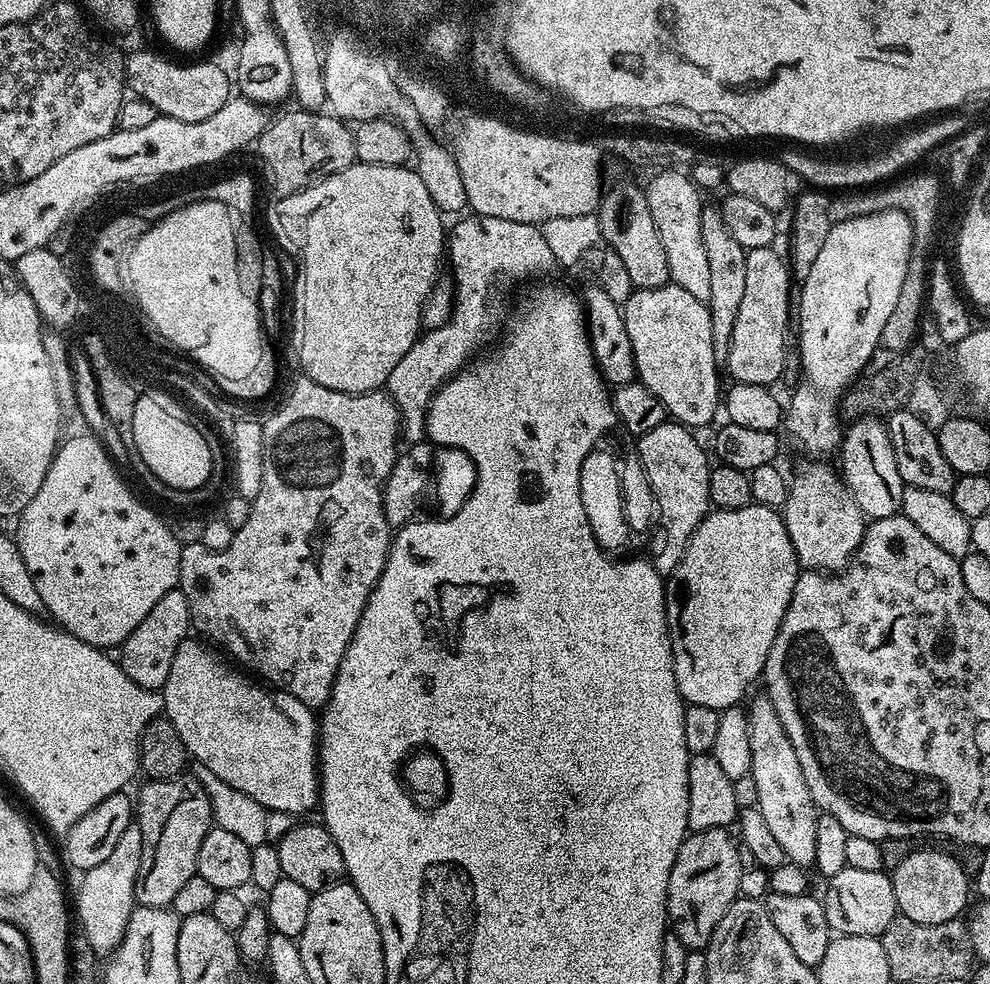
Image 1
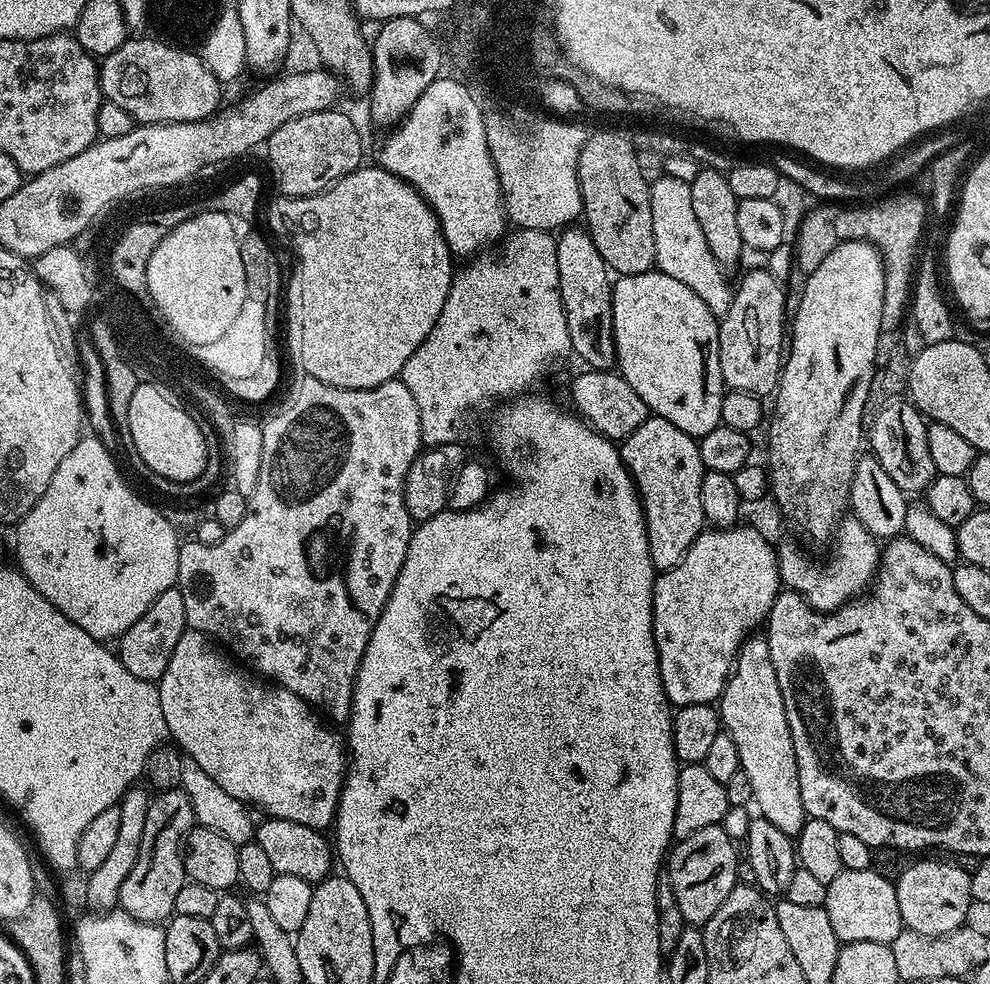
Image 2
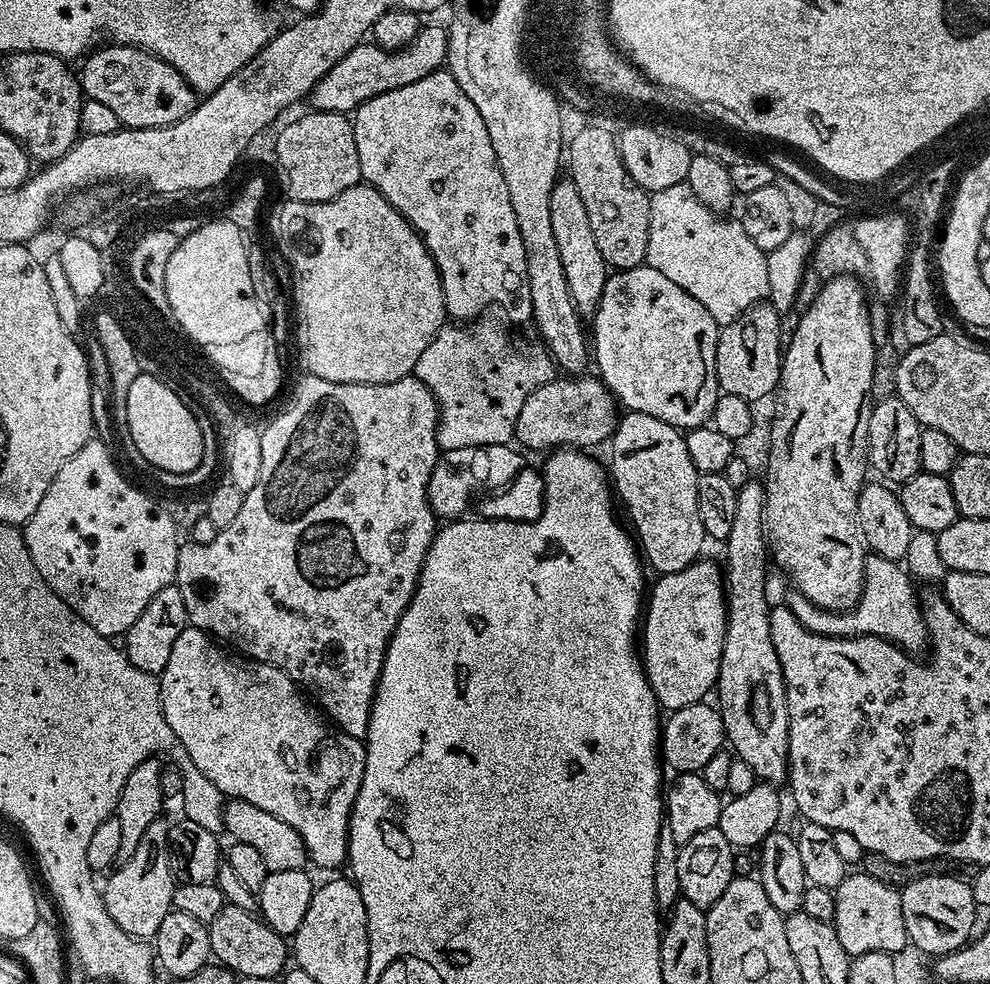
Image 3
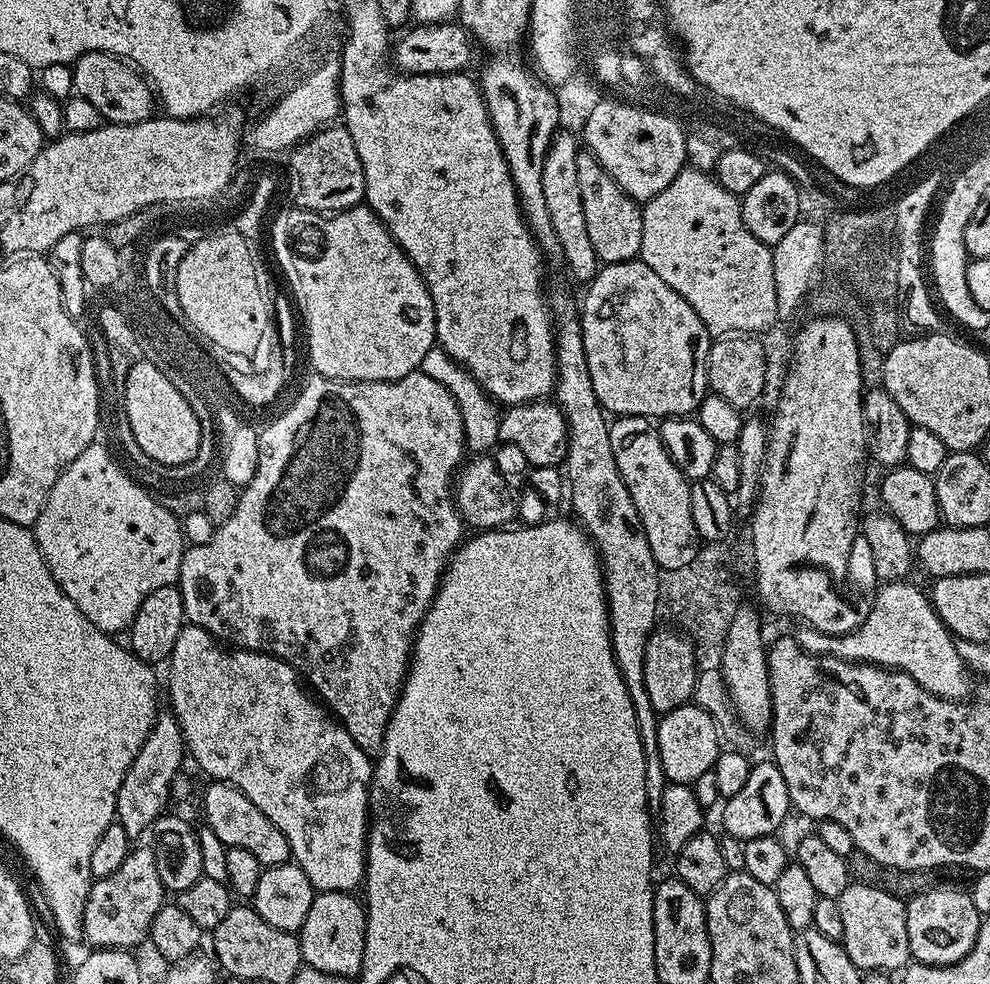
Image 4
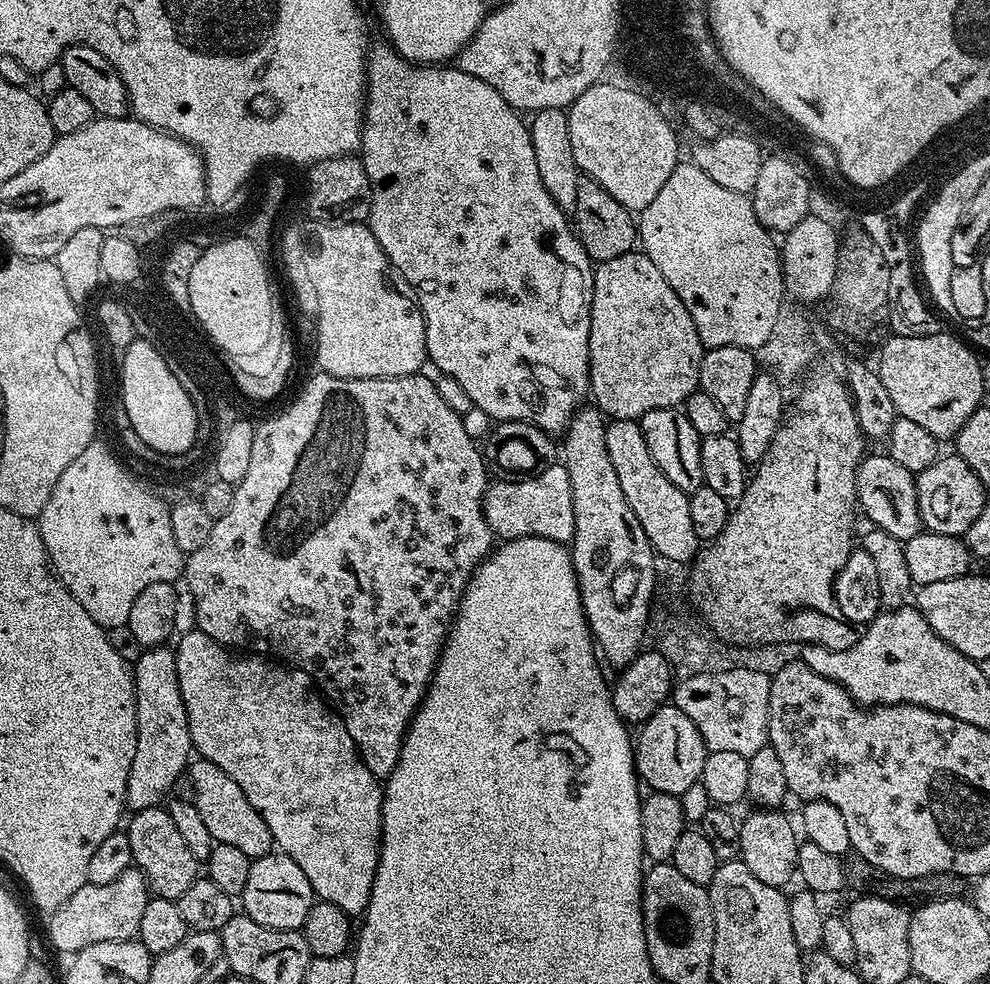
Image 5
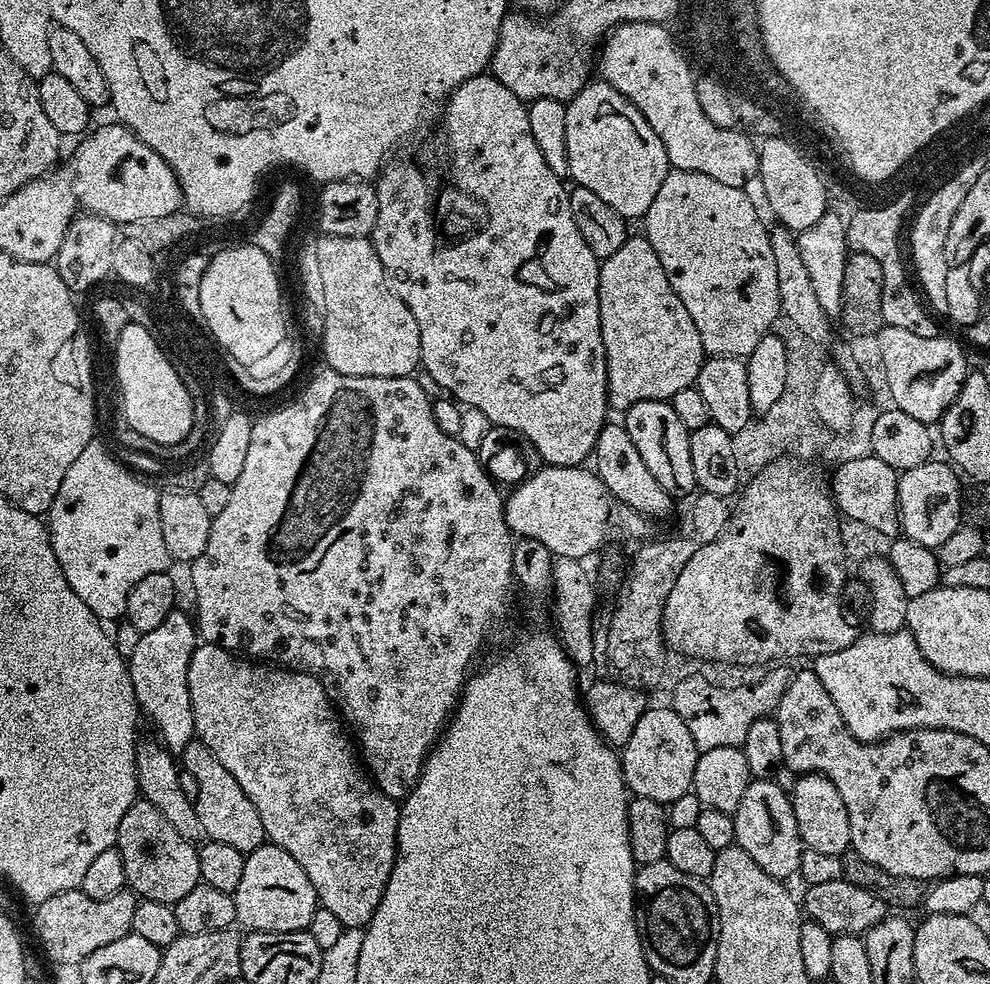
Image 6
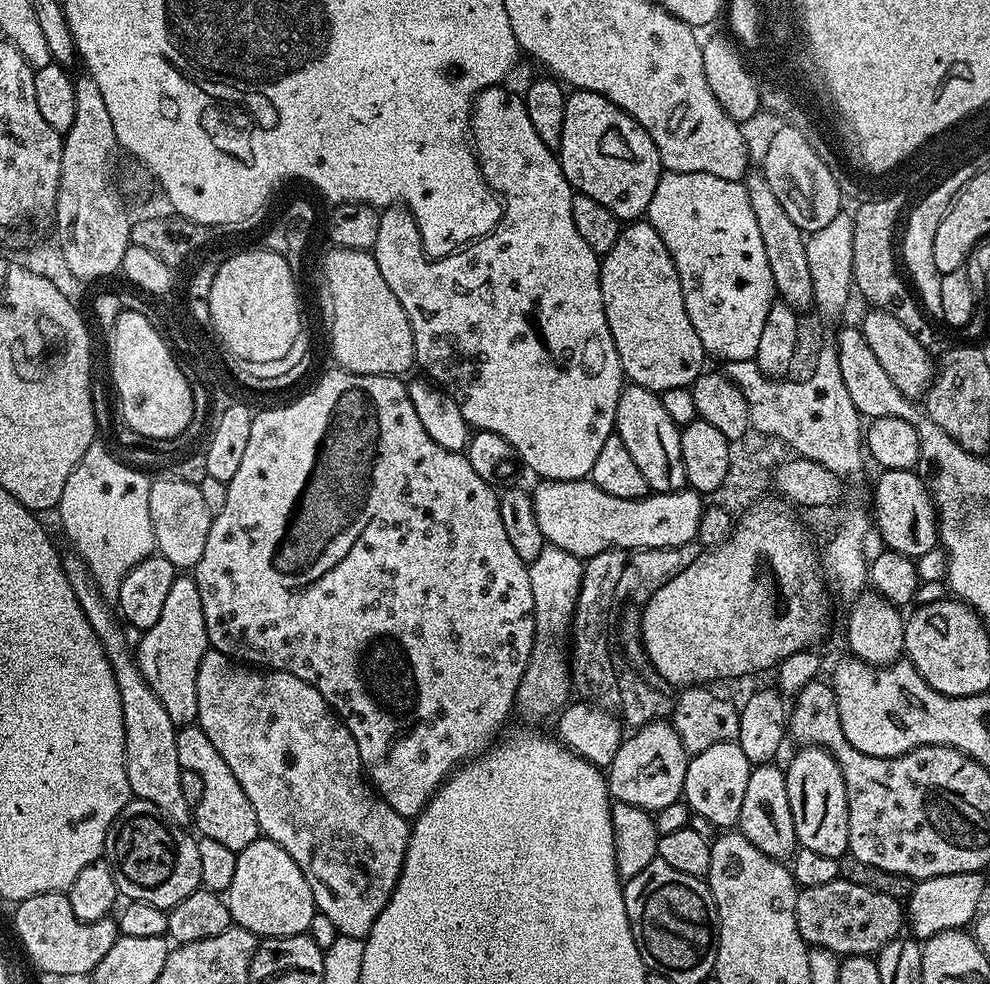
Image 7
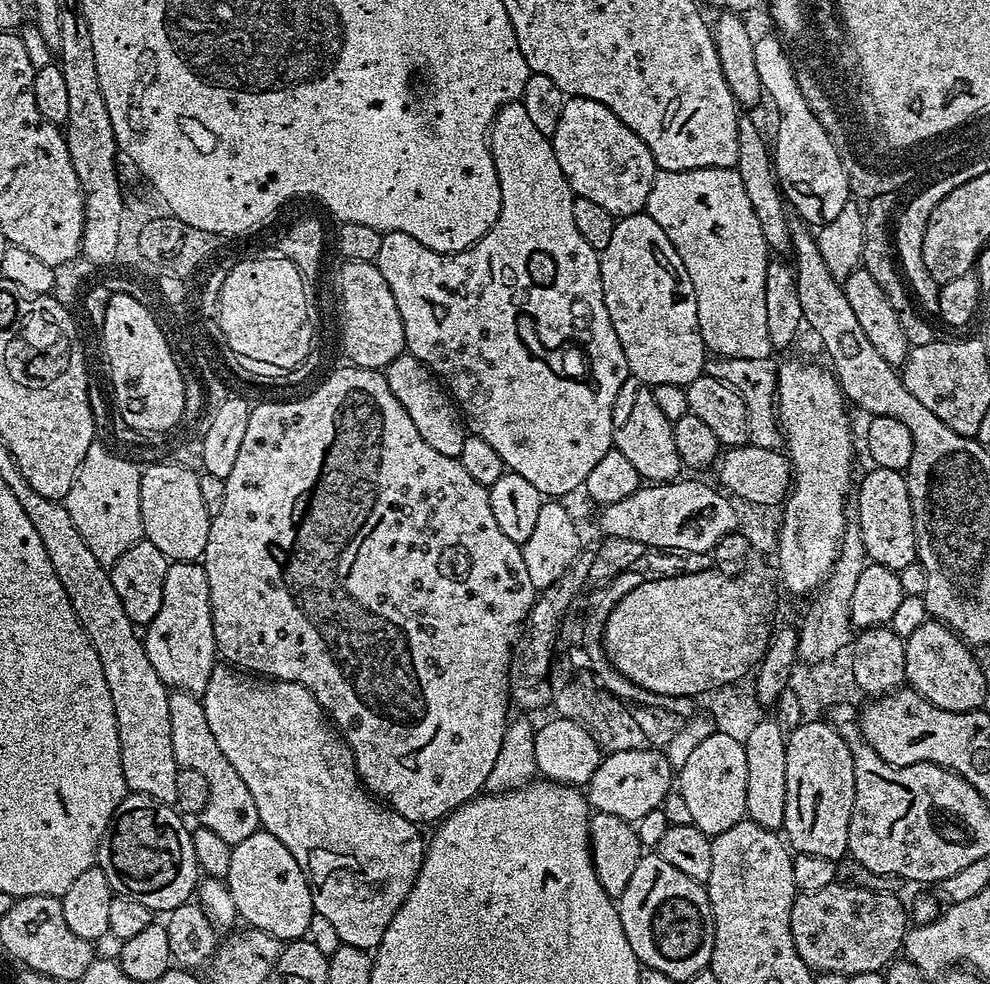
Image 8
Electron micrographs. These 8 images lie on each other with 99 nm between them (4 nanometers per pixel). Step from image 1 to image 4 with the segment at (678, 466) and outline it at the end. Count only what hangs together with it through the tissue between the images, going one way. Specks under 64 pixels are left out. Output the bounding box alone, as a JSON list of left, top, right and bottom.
[608,416,702,570]

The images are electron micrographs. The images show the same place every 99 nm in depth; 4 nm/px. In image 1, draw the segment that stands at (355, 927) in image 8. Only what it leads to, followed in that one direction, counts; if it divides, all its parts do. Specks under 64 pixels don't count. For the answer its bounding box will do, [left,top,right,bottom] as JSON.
[162,639,320,816]

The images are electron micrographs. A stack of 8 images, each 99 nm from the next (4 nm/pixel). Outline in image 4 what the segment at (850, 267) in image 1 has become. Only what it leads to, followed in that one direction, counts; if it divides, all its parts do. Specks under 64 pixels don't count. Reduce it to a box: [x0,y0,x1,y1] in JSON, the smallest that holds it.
[752,314,869,636]

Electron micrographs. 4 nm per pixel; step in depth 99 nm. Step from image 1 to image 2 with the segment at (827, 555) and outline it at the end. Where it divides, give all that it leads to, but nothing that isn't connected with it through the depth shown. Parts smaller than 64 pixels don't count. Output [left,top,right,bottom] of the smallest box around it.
[776,514,882,612]

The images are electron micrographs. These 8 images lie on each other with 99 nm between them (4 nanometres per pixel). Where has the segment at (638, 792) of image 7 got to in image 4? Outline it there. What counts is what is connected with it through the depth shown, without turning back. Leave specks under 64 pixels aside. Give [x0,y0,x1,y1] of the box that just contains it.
[658,702,722,786]

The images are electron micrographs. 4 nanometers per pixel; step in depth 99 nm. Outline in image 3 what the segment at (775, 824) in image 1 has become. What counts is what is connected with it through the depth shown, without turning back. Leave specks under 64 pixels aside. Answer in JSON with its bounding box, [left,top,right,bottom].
[714,478,788,786]

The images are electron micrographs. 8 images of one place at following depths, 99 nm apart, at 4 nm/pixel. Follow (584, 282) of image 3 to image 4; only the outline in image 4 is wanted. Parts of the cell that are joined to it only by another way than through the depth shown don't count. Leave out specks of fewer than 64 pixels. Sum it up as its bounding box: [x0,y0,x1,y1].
[542,131,598,282]

